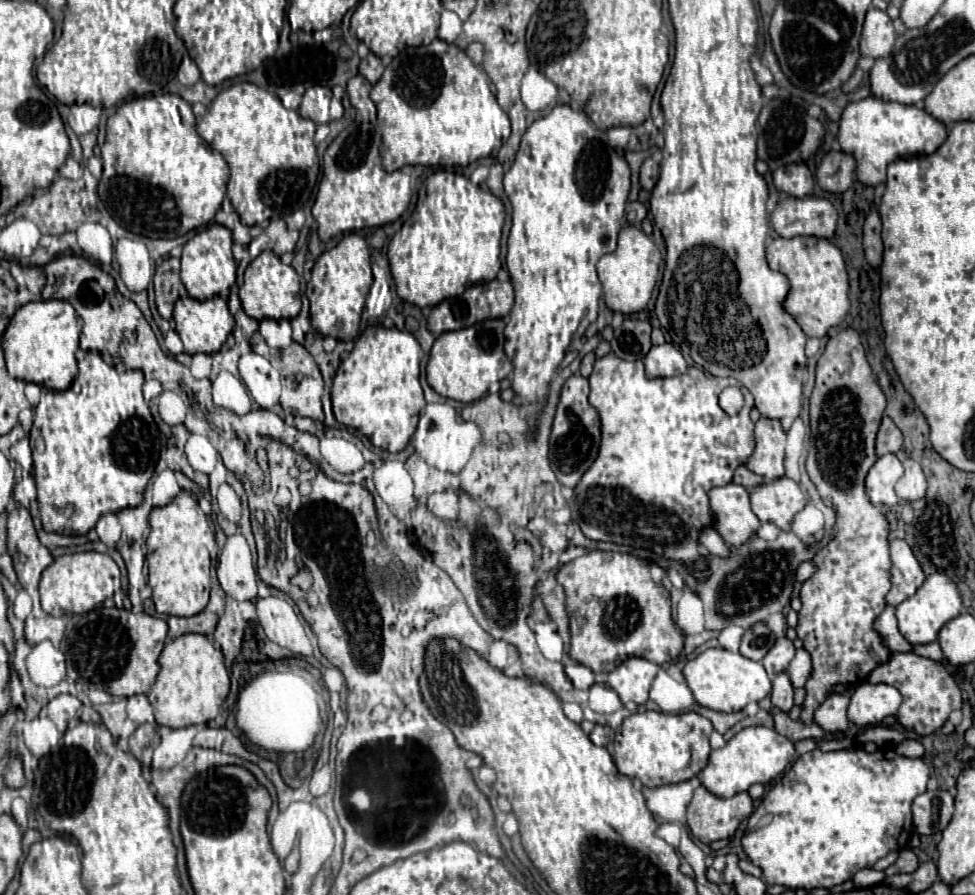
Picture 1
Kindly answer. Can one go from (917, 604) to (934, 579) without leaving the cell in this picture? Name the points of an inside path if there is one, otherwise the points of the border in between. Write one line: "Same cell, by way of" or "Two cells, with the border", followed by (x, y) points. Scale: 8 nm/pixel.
Same cell, by way of (919, 608)

